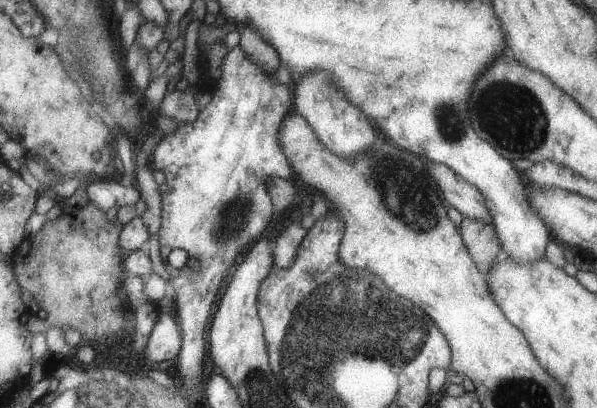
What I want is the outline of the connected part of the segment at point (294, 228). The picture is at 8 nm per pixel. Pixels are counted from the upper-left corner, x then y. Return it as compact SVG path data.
M294 222L278 238L275 246L277 266L282 269L292 269L300 255L304 240L310 230Z

